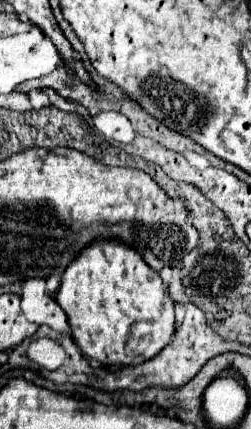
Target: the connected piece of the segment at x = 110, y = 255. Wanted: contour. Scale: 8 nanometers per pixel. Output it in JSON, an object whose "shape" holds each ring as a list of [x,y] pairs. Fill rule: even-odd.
{"shape":[[[118,238],[92,240],[86,248],[74,256],[72,264],[62,274],[60,288],[56,292],[56,302],[68,316],[68,324],[72,328],[72,338],[84,356],[94,358],[102,364],[114,366],[136,366],[144,360],[156,356],[164,346],[172,342],[174,336],[174,302],[168,294],[166,284],[154,268],[144,264],[138,250],[132,246],[124,246]]]}

